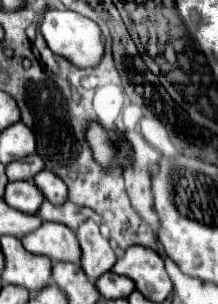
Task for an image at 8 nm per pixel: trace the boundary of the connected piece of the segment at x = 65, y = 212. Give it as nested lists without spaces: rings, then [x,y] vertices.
[[[44,200],[44,204],[40,206],[38,216],[42,220],[50,220],[50,222],[60,222],[64,226],[70,226],[72,230],[76,230],[84,220],[90,218],[90,210],[76,206],[74,202],[64,202],[64,204],[52,204],[48,200]]]

